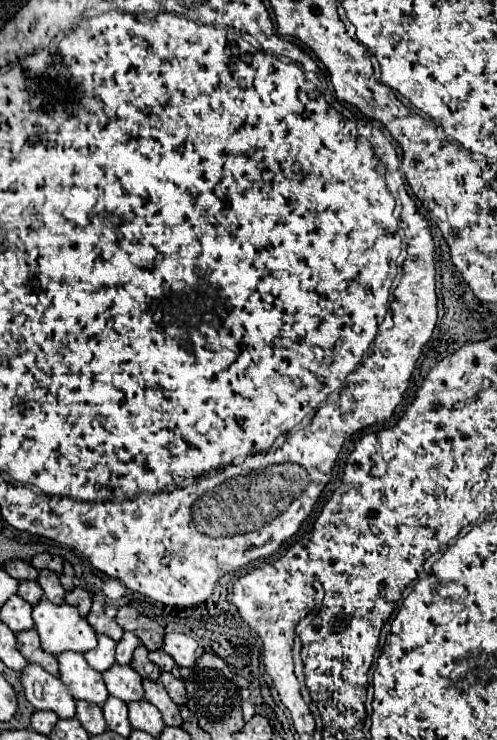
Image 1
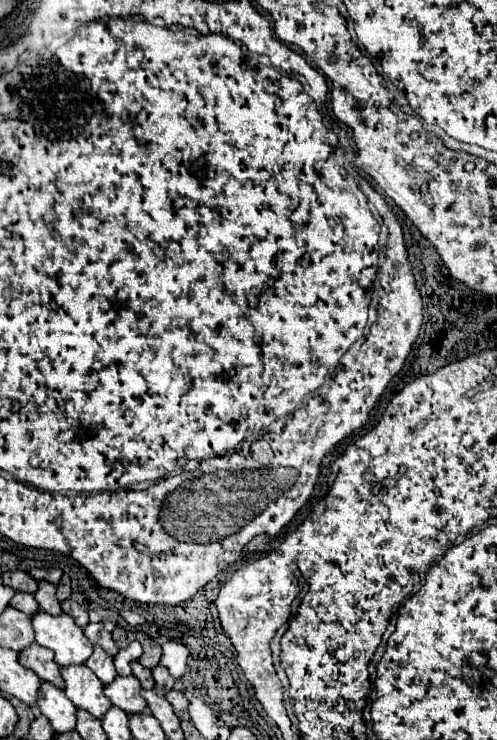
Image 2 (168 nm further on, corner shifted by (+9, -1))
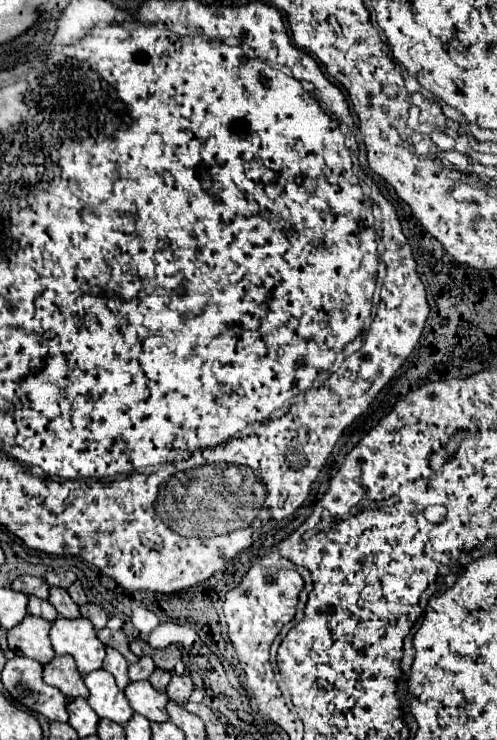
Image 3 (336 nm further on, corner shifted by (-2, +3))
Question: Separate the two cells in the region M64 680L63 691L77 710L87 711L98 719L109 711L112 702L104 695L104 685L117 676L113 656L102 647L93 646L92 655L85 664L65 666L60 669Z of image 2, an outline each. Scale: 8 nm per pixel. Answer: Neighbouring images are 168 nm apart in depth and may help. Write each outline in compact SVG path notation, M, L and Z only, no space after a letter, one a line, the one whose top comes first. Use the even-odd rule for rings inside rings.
M93 646L92 655L85 661L85 664L91 671L94 671L96 677L104 685L108 685L108 683L114 681L117 676L113 656L108 655L102 647Z
M86 664L65 666L60 669L64 680L63 691L77 710L87 711L98 719L109 711L112 702L104 695L104 684Z

